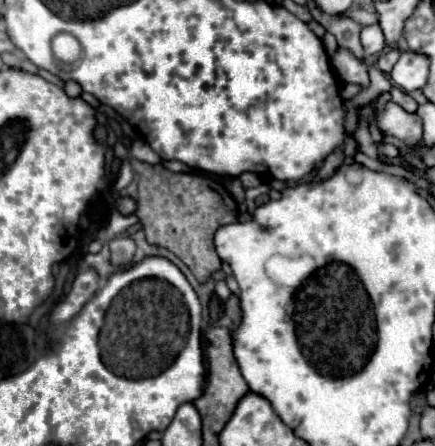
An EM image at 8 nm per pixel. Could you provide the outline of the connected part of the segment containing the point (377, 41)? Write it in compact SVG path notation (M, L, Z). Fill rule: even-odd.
M378 24L364 26L360 38L362 38L362 46L364 46L366 54L380 54L380 52L386 50L384 34L382 34L382 28Z

